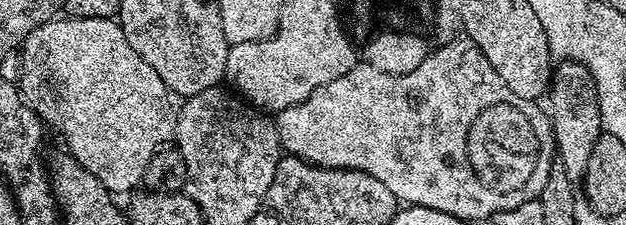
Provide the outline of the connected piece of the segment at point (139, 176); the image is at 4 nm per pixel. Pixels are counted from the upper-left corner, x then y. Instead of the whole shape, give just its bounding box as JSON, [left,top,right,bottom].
[18,17,178,196]

